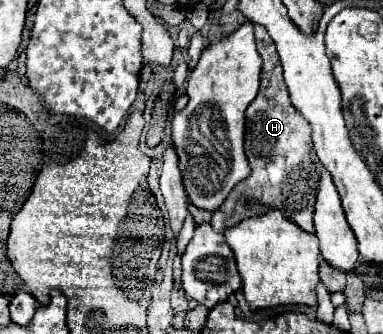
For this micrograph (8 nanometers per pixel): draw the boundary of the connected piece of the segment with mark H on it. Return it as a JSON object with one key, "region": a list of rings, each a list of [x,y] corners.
{"region":[[[254,23],[254,37],[258,53],[262,57],[262,85],[260,95],[250,103],[246,111],[246,155],[252,173],[246,181],[240,181],[224,205],[212,215],[212,229],[224,233],[224,229],[238,225],[248,217],[256,217],[270,209],[278,209],[286,219],[294,221],[306,233],[314,233],[314,197],[318,189],[318,167],[310,161],[312,137],[310,123],[294,109],[288,89],[284,85],[280,57],[274,41],[262,25]]]}

